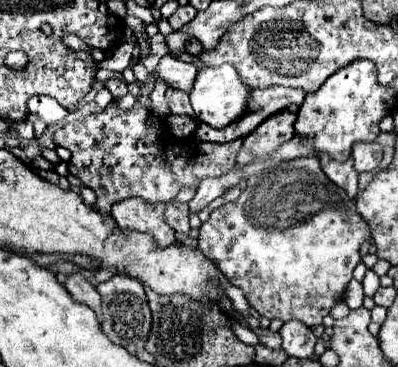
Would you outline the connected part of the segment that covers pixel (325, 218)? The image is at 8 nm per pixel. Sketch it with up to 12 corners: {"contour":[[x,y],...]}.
{"contour":[[318,157],[246,181],[198,249],[322,325],[372,239]]}

